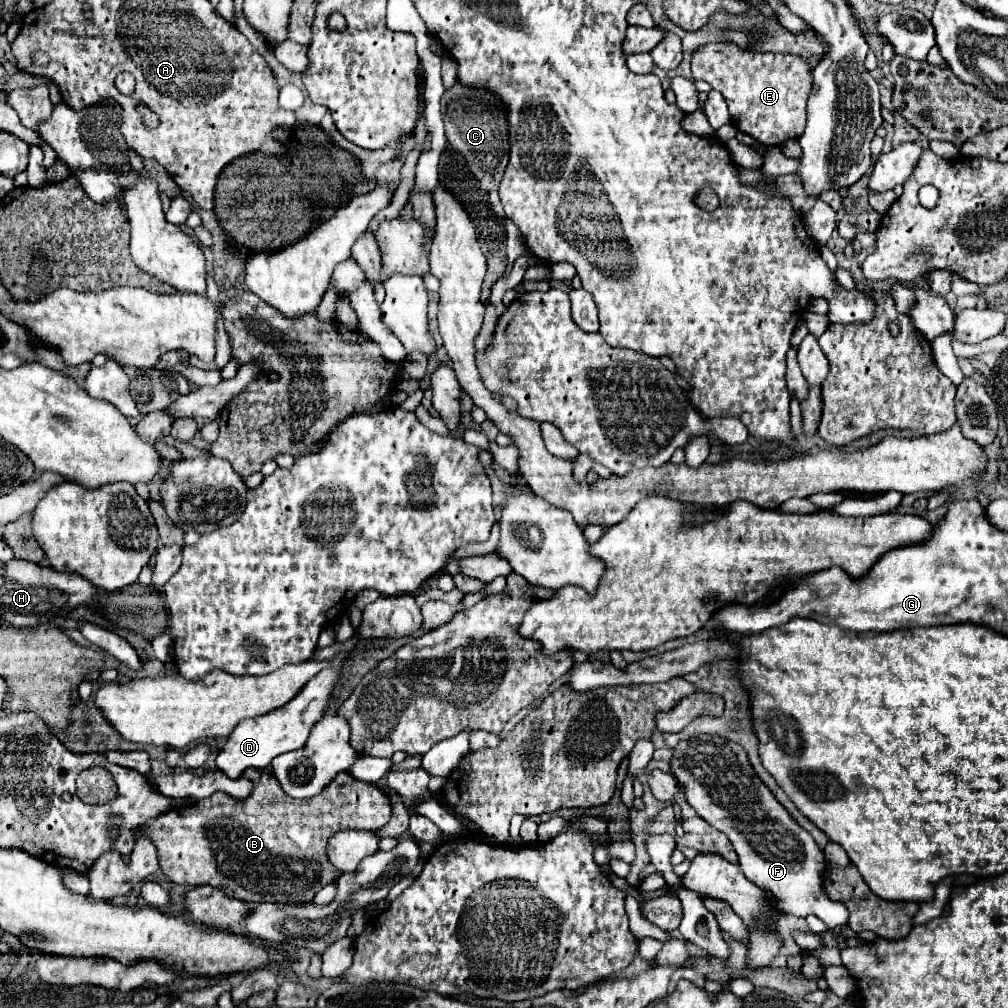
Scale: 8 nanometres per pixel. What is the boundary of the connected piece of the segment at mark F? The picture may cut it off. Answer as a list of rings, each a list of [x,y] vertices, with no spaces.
[[[701,734],[673,748],[671,770],[679,784],[685,786],[685,796],[697,814],[733,842],[741,872],[765,890],[779,910],[799,918],[815,914],[829,930],[849,922],[845,904],[829,900],[821,892],[821,876],[825,870],[823,850],[755,774],[743,746],[723,736]]]

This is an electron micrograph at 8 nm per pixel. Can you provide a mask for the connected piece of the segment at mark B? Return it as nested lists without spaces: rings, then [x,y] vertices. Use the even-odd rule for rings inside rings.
[[[253,770],[241,774],[241,778],[249,778],[253,782],[253,792],[247,798],[233,798],[225,792],[215,792],[209,798],[199,800],[187,808],[173,808],[151,822],[145,822],[135,830],[135,838],[145,832],[149,840],[153,840],[157,848],[159,866],[169,880],[175,884],[193,884],[193,886],[215,886],[223,890],[227,896],[245,900],[251,904],[257,902],[293,902],[303,904],[311,902],[313,894],[337,880],[341,870],[335,870],[327,856],[327,840],[339,830],[379,830],[391,818],[391,802],[387,794],[375,784],[367,784],[355,780],[349,772],[341,772],[335,780],[317,796],[307,800],[295,800],[281,792],[279,780],[267,770]]]

